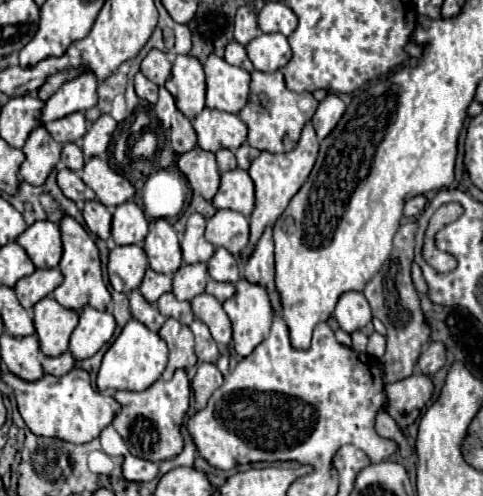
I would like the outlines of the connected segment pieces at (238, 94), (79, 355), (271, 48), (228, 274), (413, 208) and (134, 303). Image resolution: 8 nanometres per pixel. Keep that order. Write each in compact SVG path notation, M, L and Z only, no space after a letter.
M209 55L205 67L207 75L207 107L227 113L239 113L249 99L251 73L229 65L217 55Z
M85 307L79 317L79 325L75 327L69 351L75 361L83 361L93 357L115 331L115 319L109 311L97 311L93 307Z
M263 33L255 37L245 49L253 63L253 69L265 73L283 69L291 59L291 47L287 43L287 37L281 33Z
M217 247L213 257L207 263L209 267L209 275L215 281L229 281L229 283L237 283L241 273L239 273L239 265L237 259L223 247Z
M417 195L417 197L409 199L409 201L405 203L405 215L407 215L407 217L417 217L417 215L423 211L425 203L427 203L427 199L425 199L423 195Z
M133 291L129 295L129 305L131 305L131 315L137 321L141 321L149 331L159 331L161 325L165 323L165 317L157 311L157 307L147 303L139 291Z

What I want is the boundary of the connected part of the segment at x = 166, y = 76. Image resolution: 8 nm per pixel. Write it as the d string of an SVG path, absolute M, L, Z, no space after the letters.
M153 49L153 51L149 51L147 53L147 57L143 59L143 63L141 63L141 73L149 79L149 81L153 81L155 85L165 85L169 79L171 79L171 67L173 67L173 63L171 63L171 59L165 55L165 53L161 53L159 49Z

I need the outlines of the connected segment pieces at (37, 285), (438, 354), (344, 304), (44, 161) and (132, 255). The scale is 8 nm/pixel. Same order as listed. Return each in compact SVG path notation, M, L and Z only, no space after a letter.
M37 269L33 275L19 279L13 289L17 293L19 303L25 309L31 309L37 301L49 297L61 285L61 281L63 277L59 269Z
M433 341L433 343L429 343L429 345L423 349L417 367L419 367L421 373L425 373L425 375L435 375L435 373L445 365L445 361L447 361L445 345L443 345L441 341Z
M359 291L343 293L335 307L335 319L339 321L341 329L347 333L353 333L355 329L363 329L371 321L369 301Z
M43 125L33 129L25 147L23 147L25 161L19 171L21 179L31 185L43 185L47 175L59 163L61 149L63 149L63 145L53 141L53 137L49 137L49 133Z
M139 245L115 247L109 253L109 281L115 291L131 293L143 281L147 271L147 255Z

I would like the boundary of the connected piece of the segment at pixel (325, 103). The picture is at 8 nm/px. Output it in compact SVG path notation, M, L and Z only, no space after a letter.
M329 93L319 103L317 113L313 115L313 125L315 125L319 141L323 141L337 127L339 119L343 117L343 113L345 113L345 103L335 93Z

